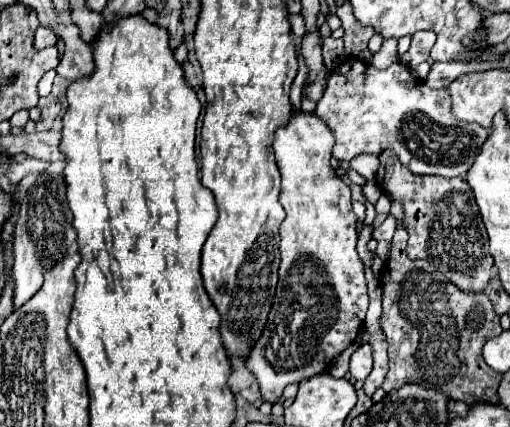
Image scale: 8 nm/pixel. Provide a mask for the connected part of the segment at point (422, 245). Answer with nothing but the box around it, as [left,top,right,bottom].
[376,150,494,292]

